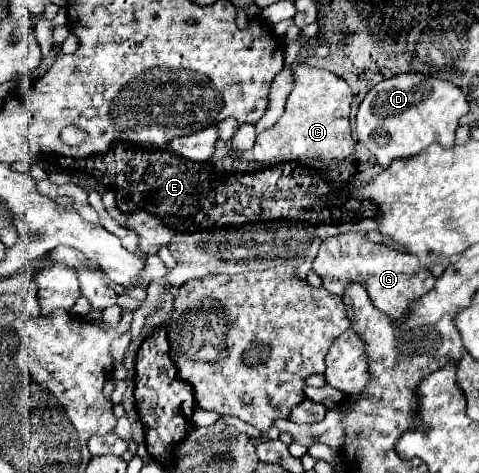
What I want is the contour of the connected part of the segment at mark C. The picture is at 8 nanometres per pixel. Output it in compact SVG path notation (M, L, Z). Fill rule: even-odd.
M298 64L292 68L294 88L286 100L286 112L268 130L256 136L252 148L256 148L258 160L268 160L272 164L280 162L302 162L310 158L322 160L344 160L354 148L350 134L350 86L328 70L320 70L308 64Z

